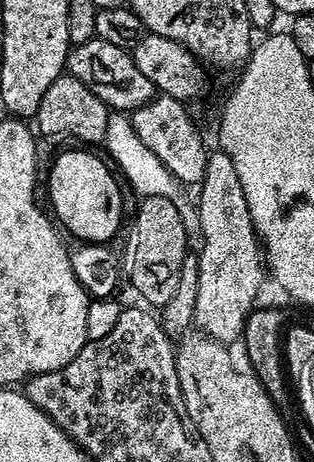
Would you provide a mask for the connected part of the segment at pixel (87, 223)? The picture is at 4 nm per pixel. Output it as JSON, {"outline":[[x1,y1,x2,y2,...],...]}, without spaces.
{"outline":[[72,147,68,149,52,165,52,170,48,173,48,197,52,200,51,212,56,212,55,220,61,226,65,225,70,232,84,243,108,243,110,239,120,229,122,223,122,199,119,198,118,185,114,181,114,172,108,169,109,162,100,157,95,157,92,153,87,153,87,148]]}

